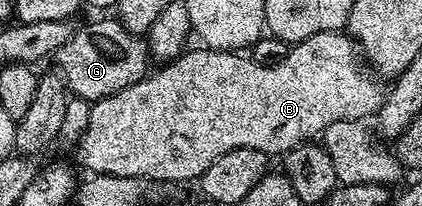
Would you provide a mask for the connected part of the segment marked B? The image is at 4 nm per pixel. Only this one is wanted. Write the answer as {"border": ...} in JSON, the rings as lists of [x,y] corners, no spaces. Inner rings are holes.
{"border":[[[322,30],[316,36],[312,36],[303,42],[293,43],[291,52],[287,58],[282,58],[279,62],[274,62],[271,66],[261,66],[258,62],[253,62],[250,58],[242,58],[241,53],[231,52],[229,50],[212,50],[209,48],[198,48],[202,50],[187,49],[173,62],[165,63],[158,71],[147,73],[146,77],[140,79],[136,84],[124,88],[107,98],[99,98],[97,102],[90,107],[88,116],[88,128],[84,128],[82,137],[76,143],[78,149],[78,158],[87,166],[91,175],[107,174],[108,176],[143,178],[151,184],[157,182],[190,182],[201,179],[203,172],[212,168],[212,163],[224,152],[232,152],[236,148],[256,148],[268,156],[285,155],[287,150],[293,146],[301,146],[302,143],[317,139],[323,130],[328,128],[328,124],[336,124],[340,120],[366,120],[366,117],[377,115],[382,106],[384,97],[384,86],[381,81],[373,82],[370,79],[371,71],[364,65],[360,57],[359,47],[356,45],[349,33],[339,32],[337,30]]]}

